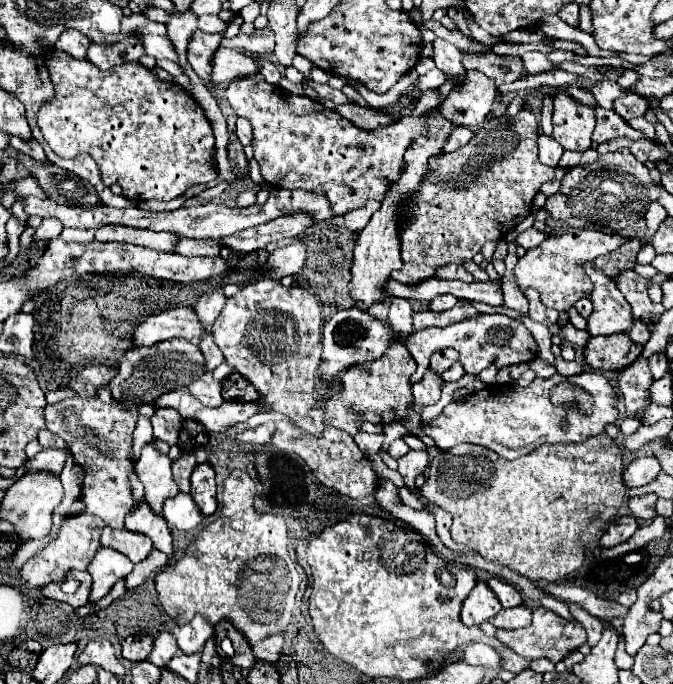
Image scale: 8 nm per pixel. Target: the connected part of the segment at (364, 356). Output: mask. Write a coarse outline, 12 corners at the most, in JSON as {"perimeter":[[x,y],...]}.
{"perimeter":[[349,308],[323,326],[317,378],[377,360],[389,324]]}

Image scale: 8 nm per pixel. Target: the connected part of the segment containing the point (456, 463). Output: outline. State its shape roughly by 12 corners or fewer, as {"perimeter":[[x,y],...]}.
{"perimeter":[[605,432],[511,462],[459,444],[421,494],[531,580],[581,567],[627,492]]}

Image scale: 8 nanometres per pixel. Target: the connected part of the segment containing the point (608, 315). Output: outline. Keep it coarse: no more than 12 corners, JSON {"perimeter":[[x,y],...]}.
{"perimeter":[[583,268],[595,284],[589,336],[627,332],[631,304],[609,276]]}

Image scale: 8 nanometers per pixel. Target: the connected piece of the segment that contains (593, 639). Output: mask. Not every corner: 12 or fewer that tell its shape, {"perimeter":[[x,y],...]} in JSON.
{"perimeter":[[565,602],[573,618],[585,626],[587,644],[601,640],[601,620],[589,616],[573,602]]}

